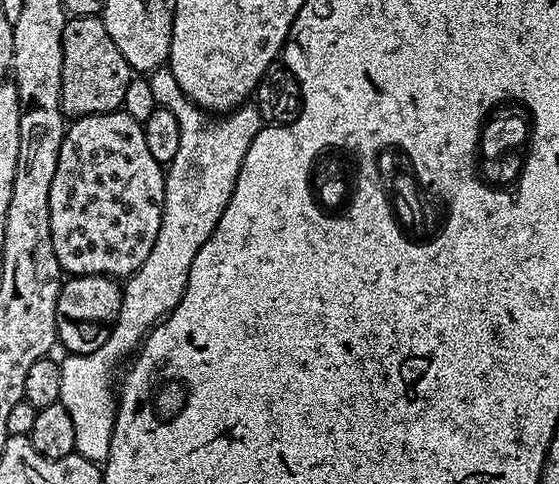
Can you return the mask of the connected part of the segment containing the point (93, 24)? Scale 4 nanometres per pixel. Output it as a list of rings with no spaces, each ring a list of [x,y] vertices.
[[[69,16],[64,22],[62,31],[62,107],[69,118],[89,117],[95,113],[115,113],[123,106],[126,95],[126,83],[130,83],[134,71],[126,63],[122,51],[114,47],[114,39],[110,39],[110,31],[106,31],[103,20],[99,16]]]

